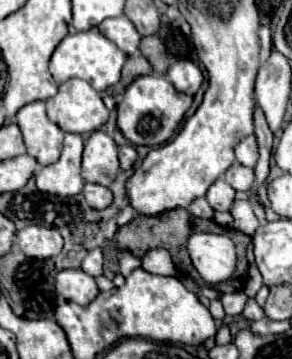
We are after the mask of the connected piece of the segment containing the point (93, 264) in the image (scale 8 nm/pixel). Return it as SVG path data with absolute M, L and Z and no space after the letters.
M100 247L88 251L88 255L84 257L80 269L82 269L84 273L92 275L92 277L98 277L98 275L102 273L102 251L100 251Z

